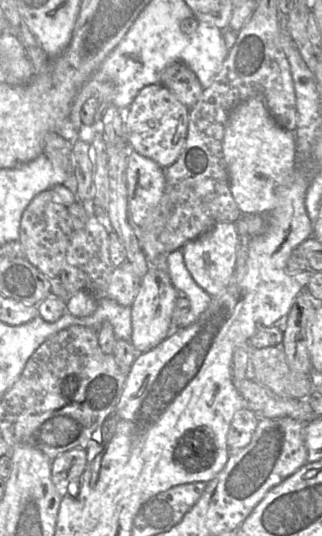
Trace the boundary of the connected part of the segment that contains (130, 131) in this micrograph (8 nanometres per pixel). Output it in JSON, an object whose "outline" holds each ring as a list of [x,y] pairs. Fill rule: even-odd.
{"outline":[[[161,83],[141,89],[124,114],[124,137],[130,151],[152,159],[163,169],[172,165],[186,141],[189,110]]]}

